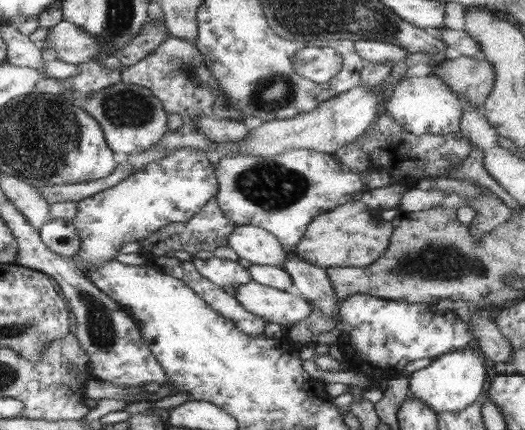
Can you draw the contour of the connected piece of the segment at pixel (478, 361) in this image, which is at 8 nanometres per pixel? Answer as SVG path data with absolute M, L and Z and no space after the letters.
M468 346L466 349L444 354L432 360L426 368L415 371L409 380L409 391L412 397L408 399L424 401L437 414L462 412L471 407L482 396L488 382L486 376L490 374L487 358L480 351Z

